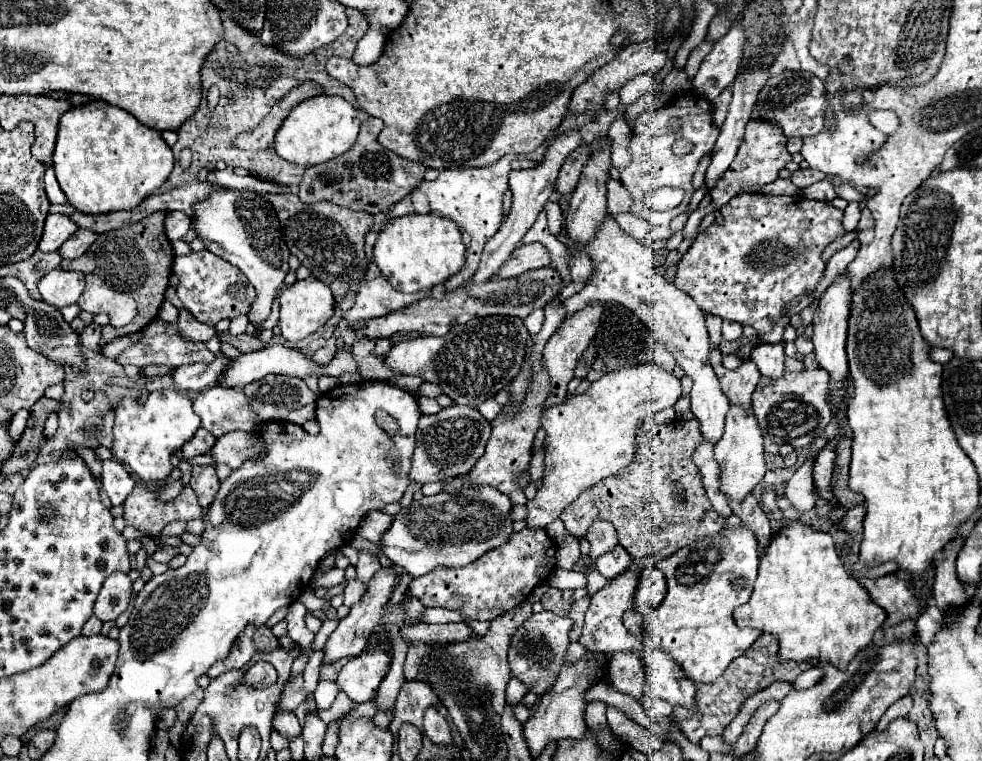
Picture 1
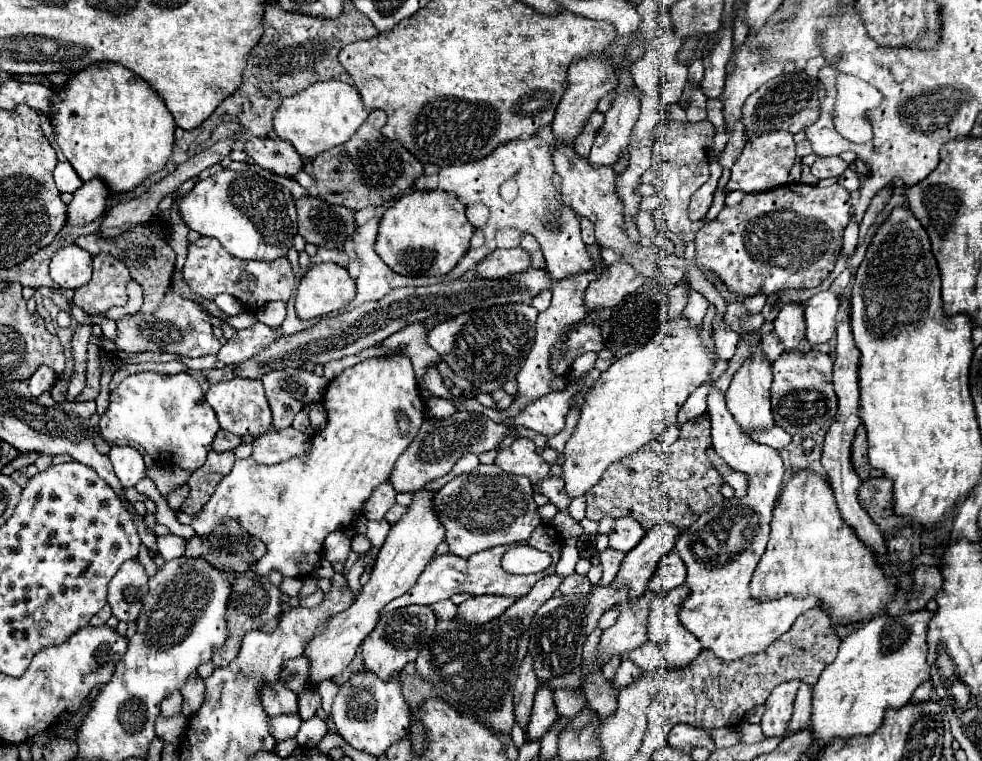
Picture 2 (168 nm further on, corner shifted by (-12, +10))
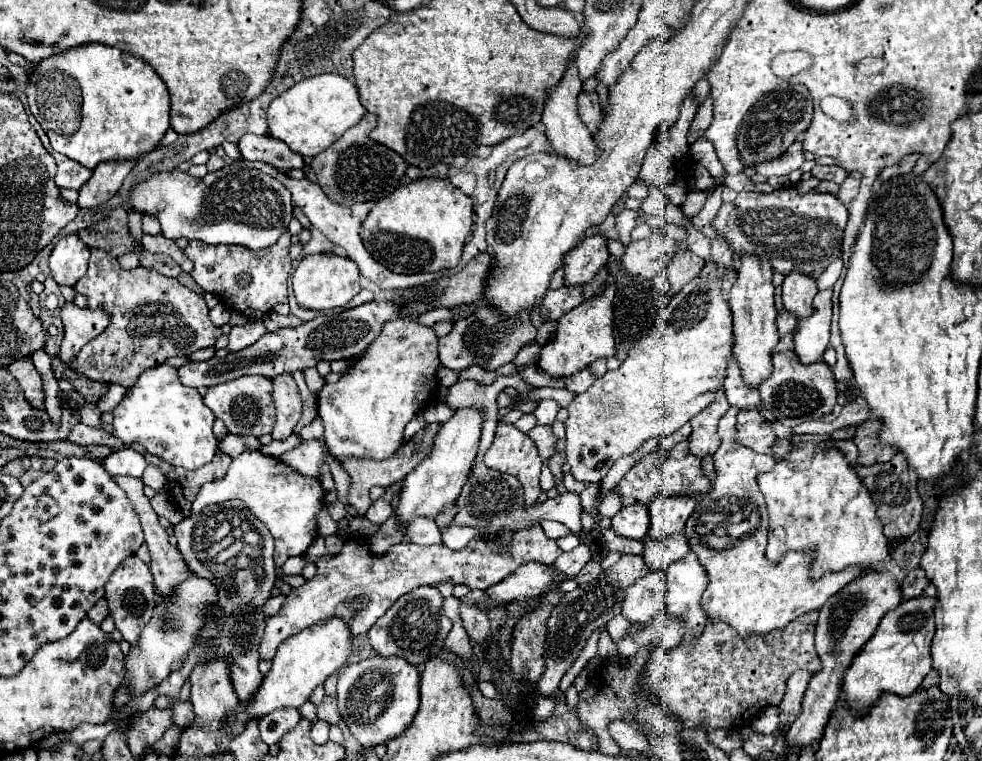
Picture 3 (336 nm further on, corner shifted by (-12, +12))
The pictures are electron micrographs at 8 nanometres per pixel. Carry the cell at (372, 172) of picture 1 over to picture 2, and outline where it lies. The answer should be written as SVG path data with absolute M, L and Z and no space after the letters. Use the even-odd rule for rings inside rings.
M372 110L366 122L346 144L334 146L332 150L326 150L312 160L318 196L322 200L346 206L350 210L362 210L368 206L380 206L414 184L424 166L396 140L382 136L380 130L384 124L386 114L382 110Z

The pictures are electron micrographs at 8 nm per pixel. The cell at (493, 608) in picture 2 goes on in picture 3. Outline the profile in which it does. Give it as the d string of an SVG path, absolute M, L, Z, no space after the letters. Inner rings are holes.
M530 562L530 564L520 566L506 580L498 582L496 586L490 586L486 590L486 594L490 594L490 598L494 598L494 602L498 602L500 606L506 606L506 604L518 602L518 600L530 600L548 588L556 590L558 586L556 586L554 576L556 576L556 572L552 566L542 566L538 562Z

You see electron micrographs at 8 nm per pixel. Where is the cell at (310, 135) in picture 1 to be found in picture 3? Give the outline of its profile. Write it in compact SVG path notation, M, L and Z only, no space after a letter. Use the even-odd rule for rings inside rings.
M318 74L294 84L270 104L268 132L274 138L284 140L294 152L314 158L332 146L348 128L358 124L364 114L366 108L362 106L358 88L352 80L338 74Z

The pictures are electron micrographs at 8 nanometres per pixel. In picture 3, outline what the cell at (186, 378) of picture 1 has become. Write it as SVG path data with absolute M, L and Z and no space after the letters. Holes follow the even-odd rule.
M250 320L242 326L234 326L230 330L230 342L228 342L228 350L230 352L238 352L244 350L246 346L254 344L258 338L262 338L268 330L264 328L262 320Z

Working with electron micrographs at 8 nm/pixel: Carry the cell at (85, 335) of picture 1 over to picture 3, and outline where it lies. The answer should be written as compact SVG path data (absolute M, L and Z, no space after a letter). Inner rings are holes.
M64 304L62 308L62 322L64 322L64 340L60 346L60 360L72 368L78 350L98 334L106 330L110 324L108 314L102 310L78 308L76 304Z

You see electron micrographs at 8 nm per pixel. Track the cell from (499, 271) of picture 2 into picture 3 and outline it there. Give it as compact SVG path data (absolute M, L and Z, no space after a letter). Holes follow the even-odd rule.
M482 252L478 256L474 256L458 274L452 276L442 276L434 282L428 282L424 286L414 286L414 288L406 288L400 290L396 300L404 306L404 312L400 314L402 318L416 318L432 308L444 306L444 308L452 308L458 304L470 304L470 302L482 302L482 282L486 282L486 274L490 274L490 262L494 262L494 258L490 258L490 254Z

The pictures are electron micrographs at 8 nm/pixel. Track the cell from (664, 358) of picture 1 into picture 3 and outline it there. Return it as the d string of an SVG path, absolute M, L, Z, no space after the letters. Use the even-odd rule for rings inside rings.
M686 252L684 256L674 256L666 268L672 284L670 294L676 294L678 290L682 290L682 286L686 286L686 282L692 280L694 276L698 276L702 268L704 268L704 260L700 260L692 252Z

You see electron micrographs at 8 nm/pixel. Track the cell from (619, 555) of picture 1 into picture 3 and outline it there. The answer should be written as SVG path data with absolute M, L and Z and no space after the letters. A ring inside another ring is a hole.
M642 504L626 506L612 518L612 530L628 540L642 540L648 532L648 526L650 526L648 508Z

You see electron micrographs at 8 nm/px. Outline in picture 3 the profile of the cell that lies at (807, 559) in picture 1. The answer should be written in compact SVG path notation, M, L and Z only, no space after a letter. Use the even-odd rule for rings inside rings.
M802 444L794 448L788 456L776 462L776 468L768 474L758 476L758 488L764 494L770 530L768 530L768 548L766 558L774 564L786 556L786 552L806 552L812 554L810 578L818 580L826 572L838 572L842 568L858 566L864 572L876 572L886 562L890 562L888 538L882 534L882 524L876 518L876 504L872 502L868 490L862 486L860 478L846 462L838 450L822 450L818 444Z

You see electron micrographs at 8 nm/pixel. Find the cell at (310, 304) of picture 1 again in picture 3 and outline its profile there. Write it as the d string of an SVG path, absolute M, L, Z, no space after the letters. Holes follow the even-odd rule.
M312 254L302 258L298 268L294 270L292 288L300 306L316 312L328 312L346 306L360 292L358 278L360 278L358 266L354 266L350 258L342 258L336 254Z

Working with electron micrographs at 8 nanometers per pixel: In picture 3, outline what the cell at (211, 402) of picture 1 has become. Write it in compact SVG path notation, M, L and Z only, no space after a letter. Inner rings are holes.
M242 376L242 378L208 388L208 392L204 394L204 402L214 412L216 418L224 420L228 432L262 436L262 434L270 434L272 424L274 424L274 404L272 404L270 394L272 394L272 380L270 378Z

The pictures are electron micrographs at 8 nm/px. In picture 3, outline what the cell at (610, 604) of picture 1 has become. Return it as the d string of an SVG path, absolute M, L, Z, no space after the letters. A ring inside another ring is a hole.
M666 494L656 496L650 506L652 524L646 538L654 538L654 542L658 542L658 538L682 532L694 506L696 506L694 498L670 498Z

